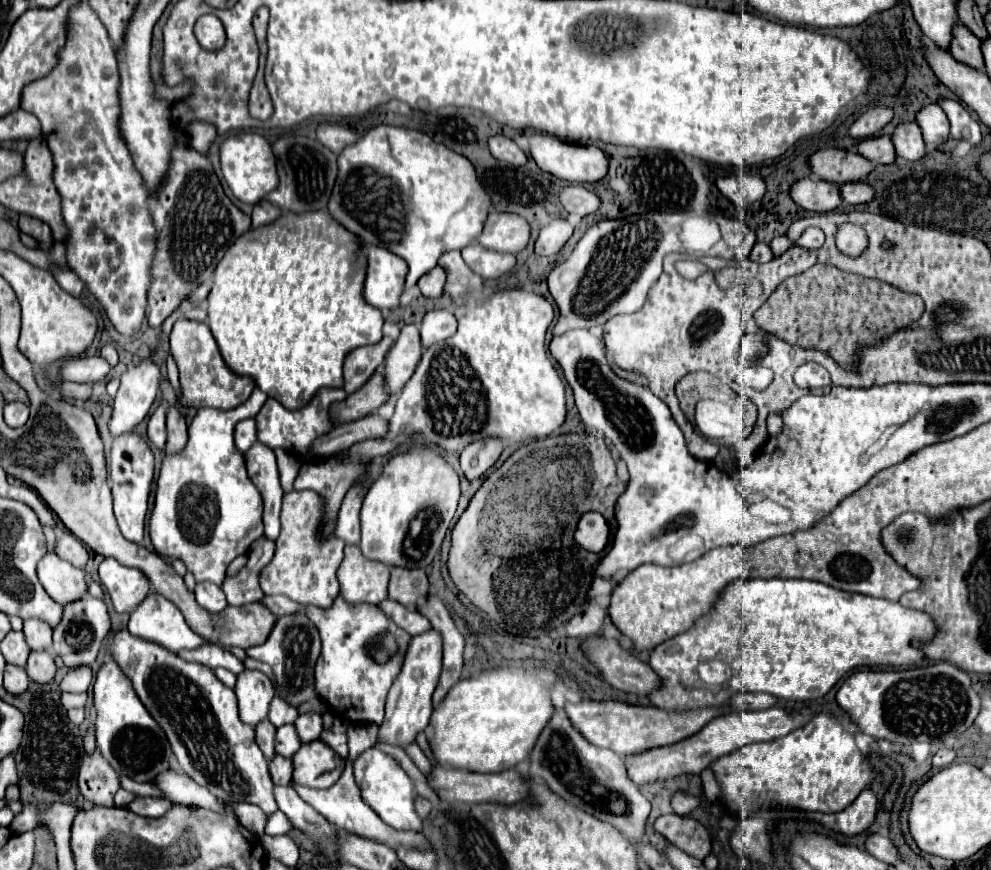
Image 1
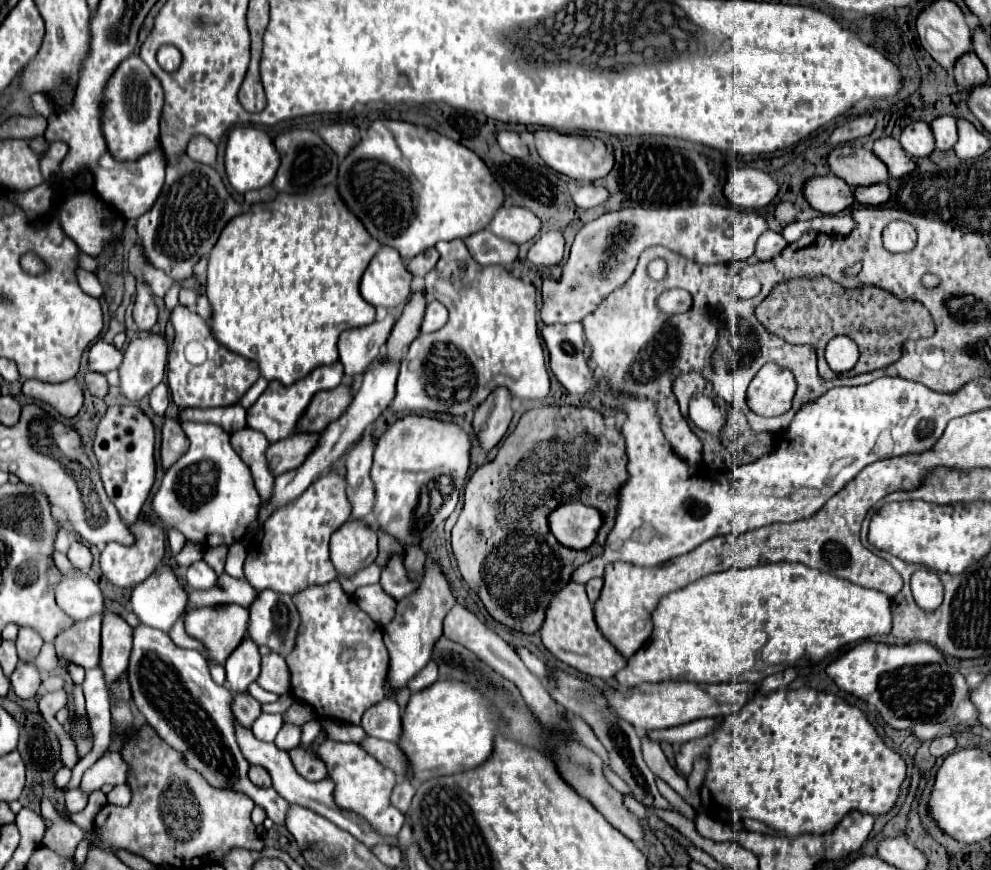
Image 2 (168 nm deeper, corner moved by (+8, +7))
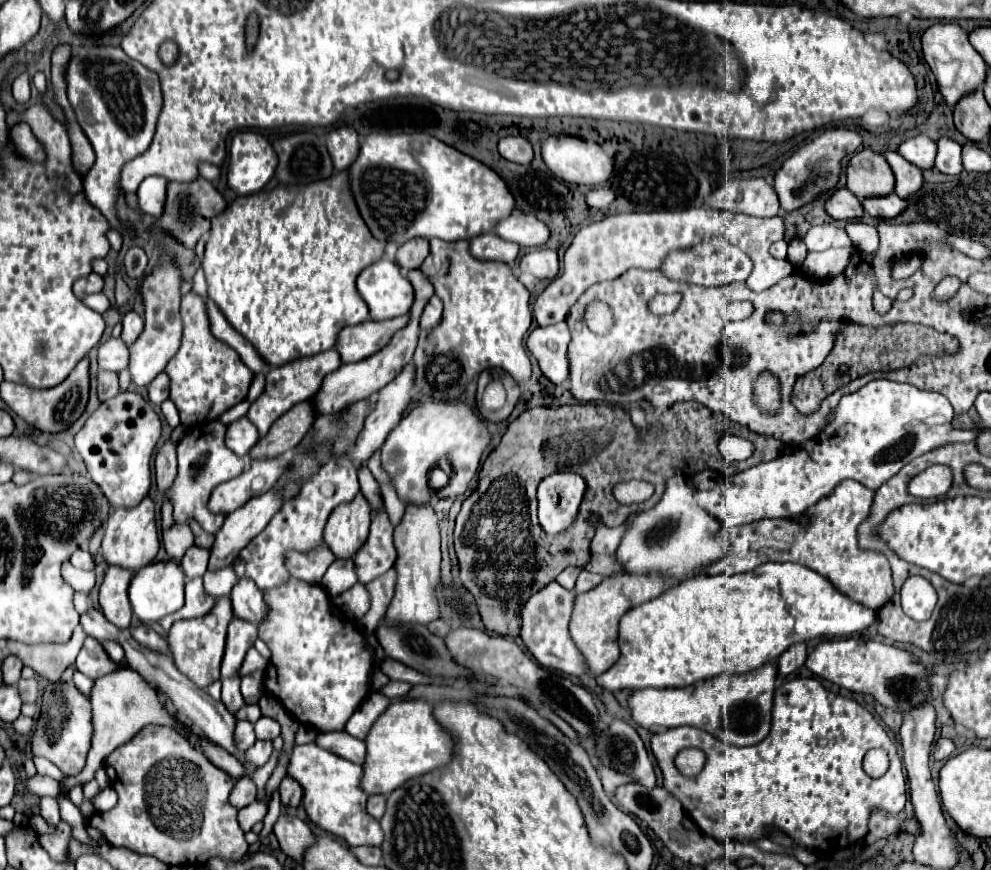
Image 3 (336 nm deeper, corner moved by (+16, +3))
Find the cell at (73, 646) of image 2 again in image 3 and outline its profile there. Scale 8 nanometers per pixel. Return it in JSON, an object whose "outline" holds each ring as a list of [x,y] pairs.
{"outline":[[[90,635],[84,639],[84,645],[82,645],[82,649],[78,653],[78,659],[76,659],[76,669],[80,673],[84,673],[92,679],[98,679],[98,677],[104,677],[106,673],[112,673],[118,667],[120,667],[118,663],[110,661],[110,657],[102,649],[100,641],[96,641]]]}

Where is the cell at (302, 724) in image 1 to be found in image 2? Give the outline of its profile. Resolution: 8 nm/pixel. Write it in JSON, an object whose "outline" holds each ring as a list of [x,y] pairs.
{"outline":[[[282,725],[280,733],[274,739],[274,745],[282,751],[290,751],[298,747],[298,743],[300,743],[300,727],[296,725]]]}

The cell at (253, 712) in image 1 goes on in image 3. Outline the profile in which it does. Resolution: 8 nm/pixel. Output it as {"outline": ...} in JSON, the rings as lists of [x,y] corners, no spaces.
{"outline":[[[238,617],[232,619],[232,623],[228,625],[226,651],[224,651],[224,659],[222,659],[222,667],[220,667],[220,677],[222,679],[240,675],[240,665],[246,657],[246,651],[254,645],[256,637],[258,637],[256,625],[252,625],[248,621],[242,621]]]}

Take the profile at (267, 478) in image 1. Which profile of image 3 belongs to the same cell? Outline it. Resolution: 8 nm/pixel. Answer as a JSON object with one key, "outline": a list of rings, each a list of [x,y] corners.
{"outline":[[[246,417],[228,425],[226,447],[230,451],[234,451],[238,457],[246,457],[258,441],[260,441],[260,435],[258,435],[256,427]]]}

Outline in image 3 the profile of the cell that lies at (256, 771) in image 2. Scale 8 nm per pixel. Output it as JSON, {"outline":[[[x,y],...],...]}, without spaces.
{"outline":[[[244,775],[244,777],[236,779],[236,785],[234,785],[232,795],[230,795],[230,803],[234,807],[242,809],[242,807],[250,805],[254,799],[256,799],[256,785],[250,779],[250,775]]]}

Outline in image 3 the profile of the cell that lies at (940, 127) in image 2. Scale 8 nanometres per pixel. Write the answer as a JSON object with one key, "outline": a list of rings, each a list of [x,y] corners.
{"outline":[[[940,137],[938,139],[938,153],[936,153],[936,169],[948,175],[958,175],[962,171],[960,163],[960,151],[962,147],[950,139],[950,137]]]}

